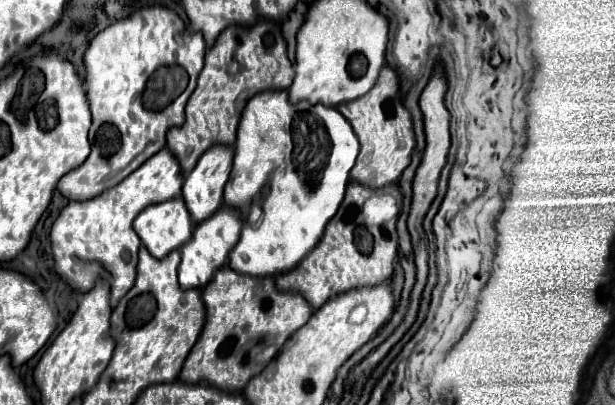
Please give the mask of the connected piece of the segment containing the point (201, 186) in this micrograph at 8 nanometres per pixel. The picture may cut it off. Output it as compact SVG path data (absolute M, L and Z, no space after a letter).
M210 147L186 175L182 197L194 225L206 221L222 205L222 191L232 169L230 147Z

